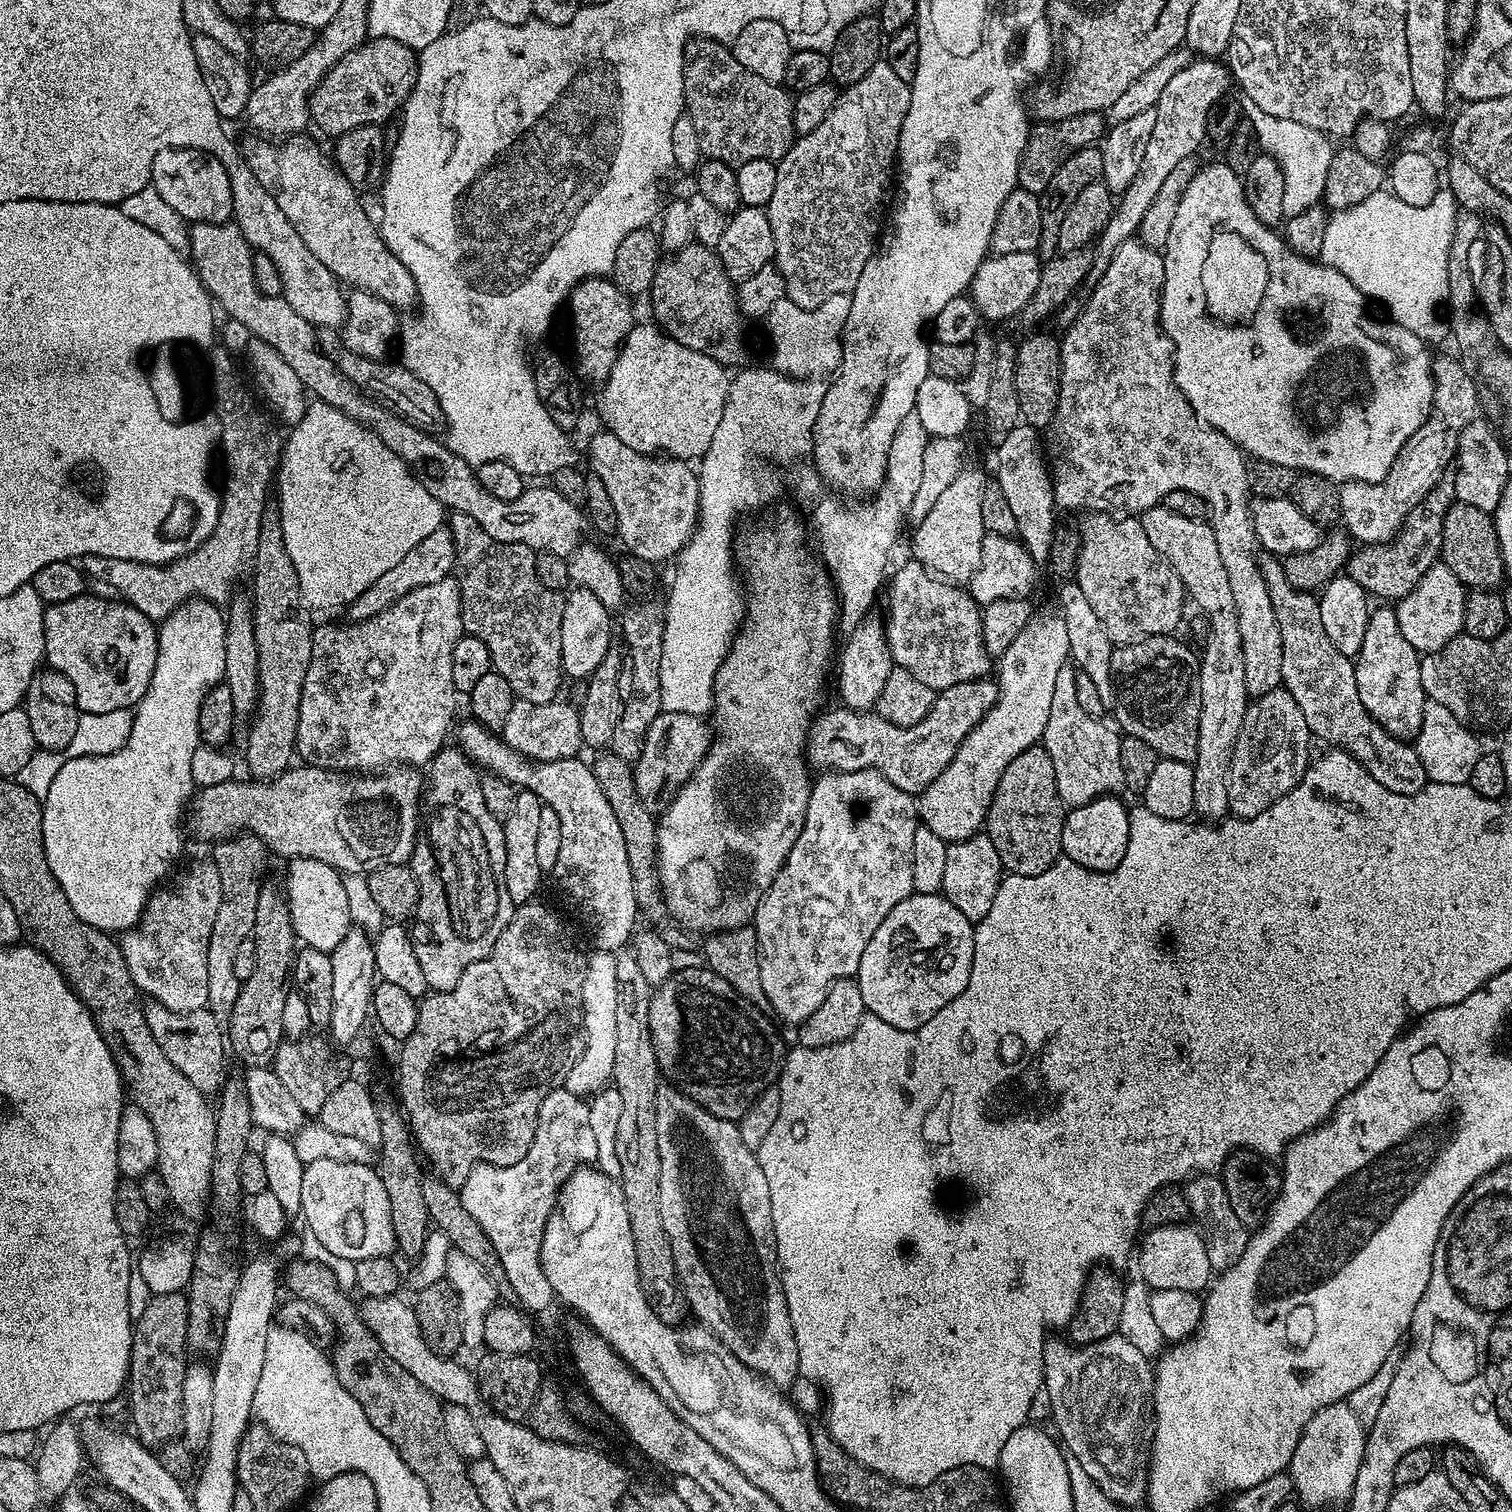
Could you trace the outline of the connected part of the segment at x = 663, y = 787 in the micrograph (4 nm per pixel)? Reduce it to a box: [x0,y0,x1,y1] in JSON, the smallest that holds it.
[632,710,712,813]

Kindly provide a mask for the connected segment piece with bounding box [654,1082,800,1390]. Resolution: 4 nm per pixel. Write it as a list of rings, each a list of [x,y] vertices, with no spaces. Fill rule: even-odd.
[[[660,1082],[656,1085],[654,1098],[654,1126],[658,1130],[658,1158],[660,1159],[660,1181],[658,1182],[658,1202],[662,1210],[662,1226],[666,1226],[668,1241],[672,1247],[672,1261],[676,1263],[676,1275],[683,1299],[692,1307],[699,1323],[718,1337],[719,1340],[750,1370],[775,1384],[777,1388],[787,1389],[787,1384],[798,1380],[798,1346],[794,1342],[794,1326],[790,1326],[790,1314],[786,1306],[784,1291],[780,1285],[780,1273],[776,1263],[776,1239],[774,1238],[774,1218],[770,1214],[770,1186],[766,1182],[766,1174],[762,1174],[762,1166],[758,1166],[755,1151],[747,1148],[739,1133],[739,1123],[734,1120],[723,1120],[710,1114],[698,1102],[694,1102],[671,1082]]]

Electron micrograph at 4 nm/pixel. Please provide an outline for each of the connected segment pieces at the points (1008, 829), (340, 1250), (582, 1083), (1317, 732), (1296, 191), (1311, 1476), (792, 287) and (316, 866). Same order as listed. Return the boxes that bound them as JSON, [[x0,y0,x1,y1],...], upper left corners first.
[[986,746,1064,876],[300,1162,397,1260],[562,951,618,1098],[1261,556,1430,796],[1239,95,1334,217],[1290,1402,1366,1509],[766,62,909,308],[286,856,353,954]]

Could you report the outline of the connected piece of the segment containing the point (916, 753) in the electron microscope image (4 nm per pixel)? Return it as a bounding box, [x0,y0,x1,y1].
[806,678,1000,794]

